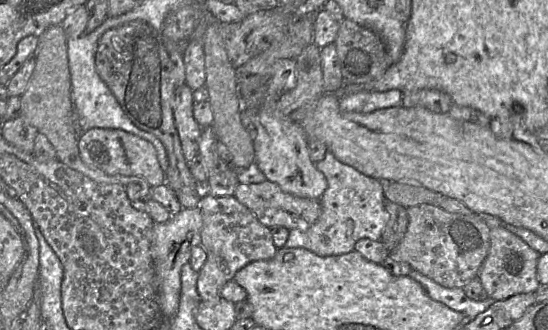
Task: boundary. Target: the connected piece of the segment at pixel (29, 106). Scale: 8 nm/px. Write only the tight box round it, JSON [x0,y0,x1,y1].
[19,25,171,223]

